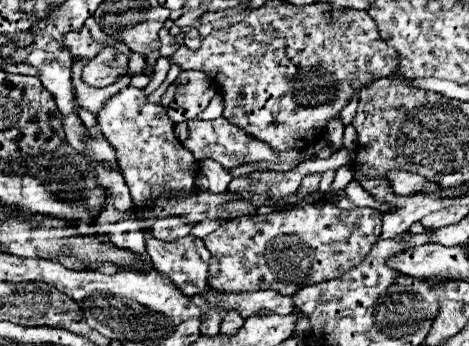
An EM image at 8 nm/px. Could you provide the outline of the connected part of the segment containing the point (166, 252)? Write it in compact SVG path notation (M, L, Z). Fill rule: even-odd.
M146 230L146 248L148 254L152 256L152 264L156 270L160 270L160 274L164 274L172 284L180 286L180 290L184 290L184 294L188 294L190 298L200 294L202 290L206 290L208 282L206 282L206 274L208 274L208 262L210 262L210 252L206 250L204 242L200 238L194 236L184 236L176 242L160 242L156 238L152 238L152 234Z

